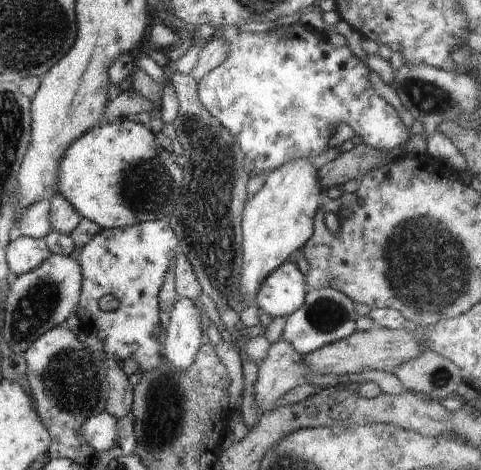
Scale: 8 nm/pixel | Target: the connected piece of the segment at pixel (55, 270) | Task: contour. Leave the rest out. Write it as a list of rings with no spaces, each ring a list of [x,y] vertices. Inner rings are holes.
[[[51,254],[38,268],[13,278],[3,302],[1,340],[12,352],[23,354],[47,330],[64,325],[79,303],[83,283],[78,258]]]

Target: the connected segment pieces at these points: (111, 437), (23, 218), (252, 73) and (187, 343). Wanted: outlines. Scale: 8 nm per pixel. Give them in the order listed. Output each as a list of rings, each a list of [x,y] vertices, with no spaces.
[[[105,410],[92,415],[82,425],[81,436],[98,454],[109,451],[118,438],[117,420]]]
[[[41,200],[40,202],[30,205],[24,212],[19,213],[18,221],[22,235],[44,239],[53,228],[50,224],[50,207],[49,200]]]
[[[298,22],[288,26],[276,26],[263,33],[242,32],[242,30],[238,30],[238,27],[232,25],[223,28],[223,32],[220,36],[228,41],[228,56],[220,66],[217,66],[214,70],[205,74],[198,81],[198,96],[203,107],[208,110],[212,116],[216,117],[227,132],[235,138],[240,150],[243,152],[243,163],[245,164],[245,171],[248,174],[254,170],[265,170],[265,172],[268,173],[282,166],[285,162],[293,161],[300,157],[313,158],[319,154],[324,154],[329,148],[329,140],[334,135],[330,134],[330,129],[334,124],[339,124],[340,122],[346,122],[346,124],[354,130],[356,135],[362,136],[362,142],[366,146],[375,148],[376,150],[380,149],[381,151],[388,152],[396,148],[396,146],[404,145],[408,141],[410,137],[408,134],[410,129],[409,125],[402,123],[400,116],[396,113],[392,105],[372,89],[370,80],[367,78],[368,74],[370,74],[369,68],[366,67],[348,47],[338,48],[328,44],[324,32],[319,33],[317,30],[314,30],[312,26],[306,26]]]
[[[179,297],[174,303],[169,318],[167,330],[163,332],[163,358],[164,364],[174,365],[178,370],[186,371],[197,357],[200,342],[202,342],[202,329],[200,328],[199,304],[189,298]]]

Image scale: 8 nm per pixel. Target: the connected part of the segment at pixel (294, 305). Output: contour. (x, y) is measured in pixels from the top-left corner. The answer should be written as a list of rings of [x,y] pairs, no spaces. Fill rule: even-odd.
[[[284,261],[262,281],[255,303],[271,318],[290,316],[305,301],[308,286],[297,264]]]

